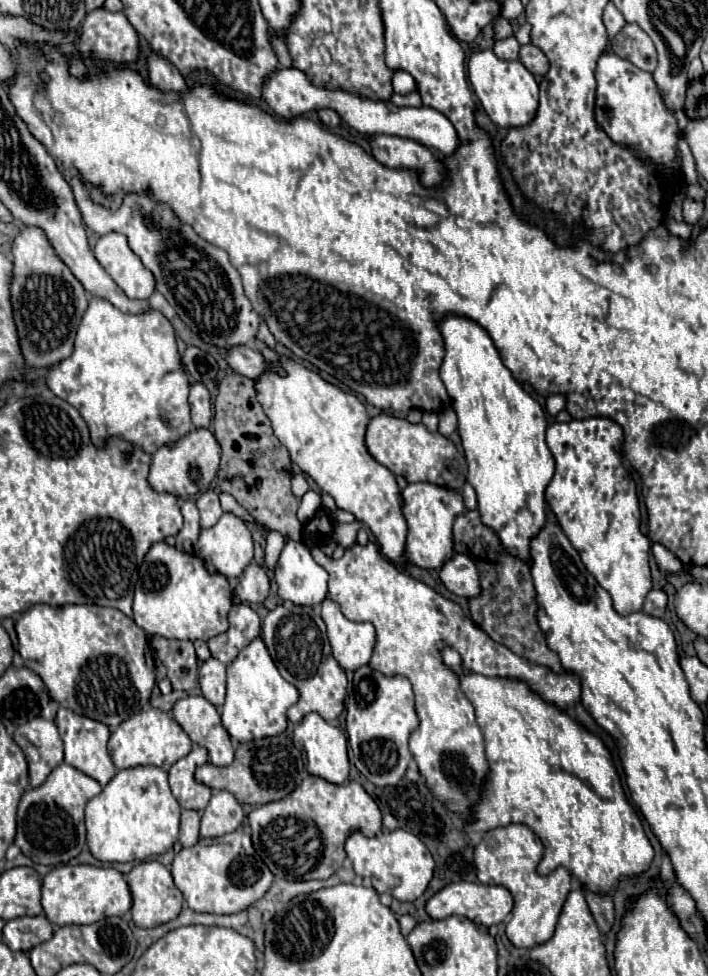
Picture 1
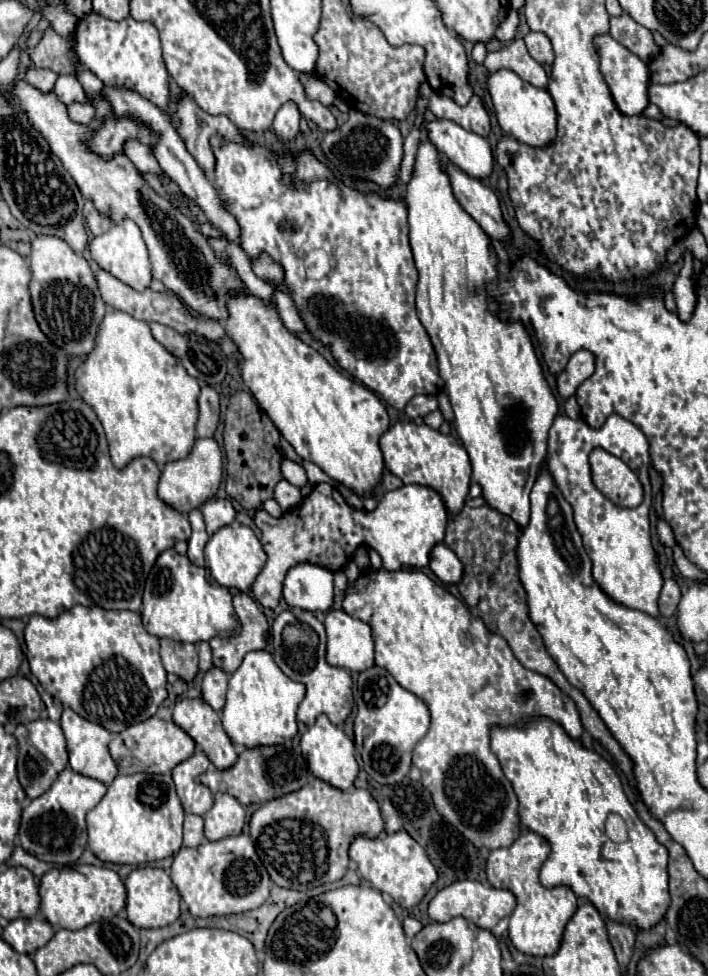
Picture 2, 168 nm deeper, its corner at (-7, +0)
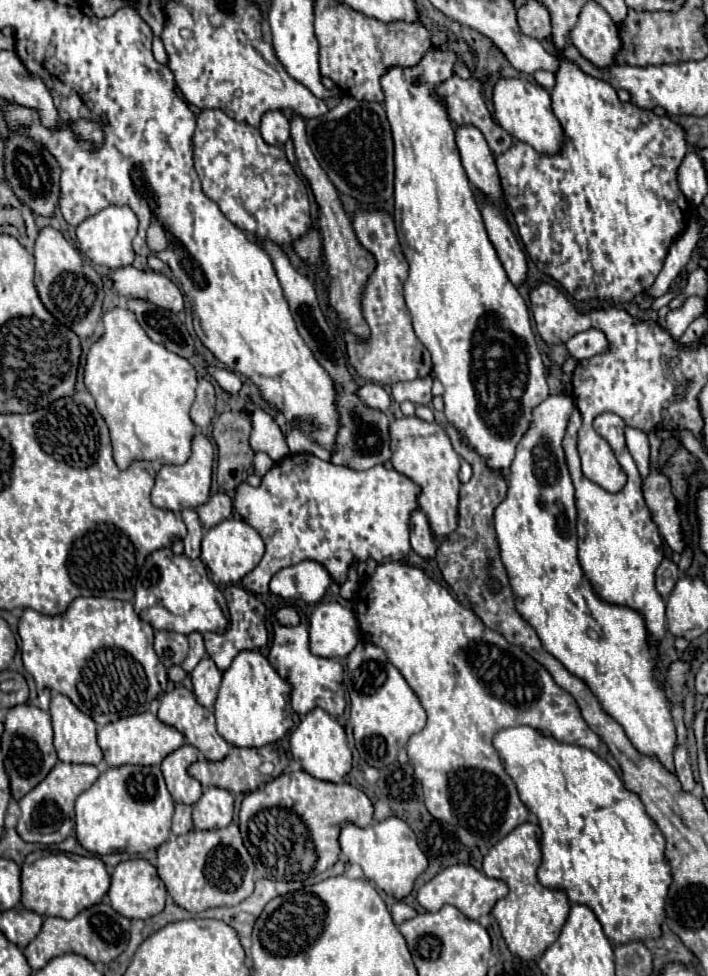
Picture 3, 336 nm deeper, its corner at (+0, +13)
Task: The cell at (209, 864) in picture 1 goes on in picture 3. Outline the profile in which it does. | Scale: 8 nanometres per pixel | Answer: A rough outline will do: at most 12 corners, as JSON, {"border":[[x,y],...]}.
{"border":[[239,826],[191,830],[157,850],[189,912],[237,906],[255,888]]}

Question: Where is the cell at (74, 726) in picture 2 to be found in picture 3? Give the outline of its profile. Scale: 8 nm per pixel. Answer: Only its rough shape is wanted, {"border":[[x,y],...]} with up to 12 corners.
{"border":[[67,696],[51,698],[55,750],[71,764],[103,762],[95,722]]}

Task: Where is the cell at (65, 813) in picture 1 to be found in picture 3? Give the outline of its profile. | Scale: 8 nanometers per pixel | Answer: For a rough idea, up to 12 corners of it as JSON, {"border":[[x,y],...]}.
{"border":[[57,762],[19,800],[17,834],[59,844],[75,800],[97,780],[91,764]]}

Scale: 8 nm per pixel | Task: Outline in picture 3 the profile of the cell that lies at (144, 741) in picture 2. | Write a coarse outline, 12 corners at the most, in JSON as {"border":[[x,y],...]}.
{"border":[[155,714],[101,726],[109,766],[159,766],[185,744]]}

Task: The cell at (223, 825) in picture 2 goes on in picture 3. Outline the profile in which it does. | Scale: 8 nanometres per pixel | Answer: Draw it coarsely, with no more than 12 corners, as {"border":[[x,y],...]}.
{"border":[[209,788],[193,806],[197,830],[225,828],[233,794]]}

